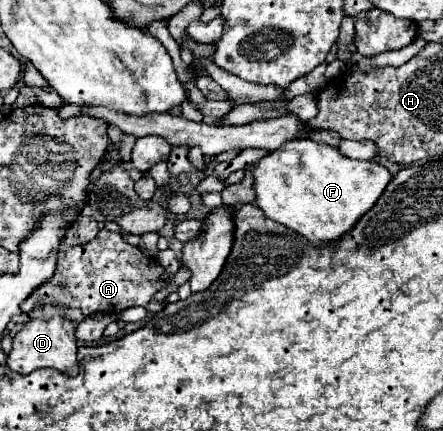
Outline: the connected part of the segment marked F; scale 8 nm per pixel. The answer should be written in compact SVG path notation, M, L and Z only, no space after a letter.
M292 140L264 156L254 166L256 202L262 212L302 234L312 246L332 246L374 206L392 174L376 162L362 162L340 156L326 144Z

